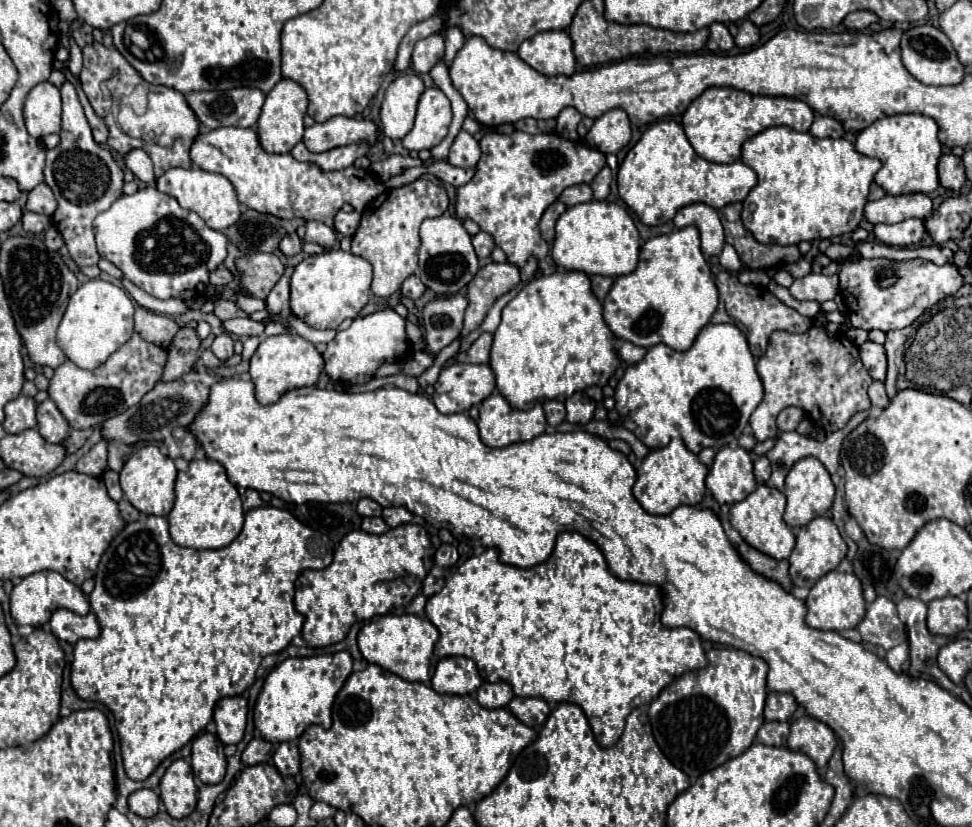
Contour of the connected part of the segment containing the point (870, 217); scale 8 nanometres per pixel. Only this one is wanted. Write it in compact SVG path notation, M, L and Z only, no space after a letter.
M900 194L884 196L882 200L868 202L864 216L870 224L896 224L908 218L926 218L932 212L932 200L926 194Z

